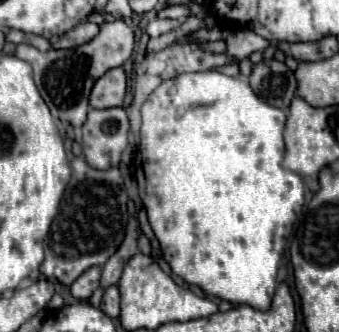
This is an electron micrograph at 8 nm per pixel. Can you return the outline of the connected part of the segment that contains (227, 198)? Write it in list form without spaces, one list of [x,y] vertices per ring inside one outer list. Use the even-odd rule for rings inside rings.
[[[204,71],[204,73],[182,73],[174,79],[166,79],[144,103],[142,107],[142,125],[140,125],[140,163],[136,167],[136,181],[138,181],[138,191],[144,201],[150,225],[156,233],[156,239],[160,241],[162,255],[170,263],[172,271],[180,275],[186,283],[198,285],[204,289],[208,295],[220,297],[230,303],[248,303],[260,311],[268,309],[268,303],[272,301],[274,289],[276,289],[276,275],[278,275],[278,265],[284,253],[286,245],[286,233],[288,227],[296,221],[302,205],[304,205],[304,183],[298,173],[286,169],[282,165],[284,157],[284,125],[286,125],[286,113],[278,107],[272,107],[264,103],[244,79],[228,77],[220,71]]]

